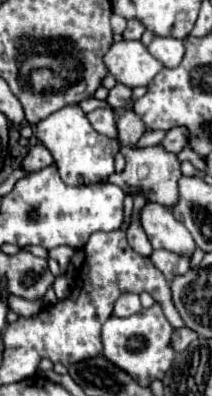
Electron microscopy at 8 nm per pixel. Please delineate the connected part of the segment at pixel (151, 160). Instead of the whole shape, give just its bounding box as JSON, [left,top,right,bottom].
[109,144,181,208]

